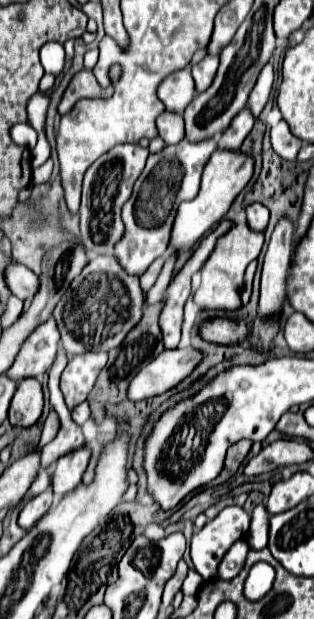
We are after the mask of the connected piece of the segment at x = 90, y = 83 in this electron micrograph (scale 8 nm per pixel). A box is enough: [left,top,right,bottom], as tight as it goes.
[59,70,111,116]

